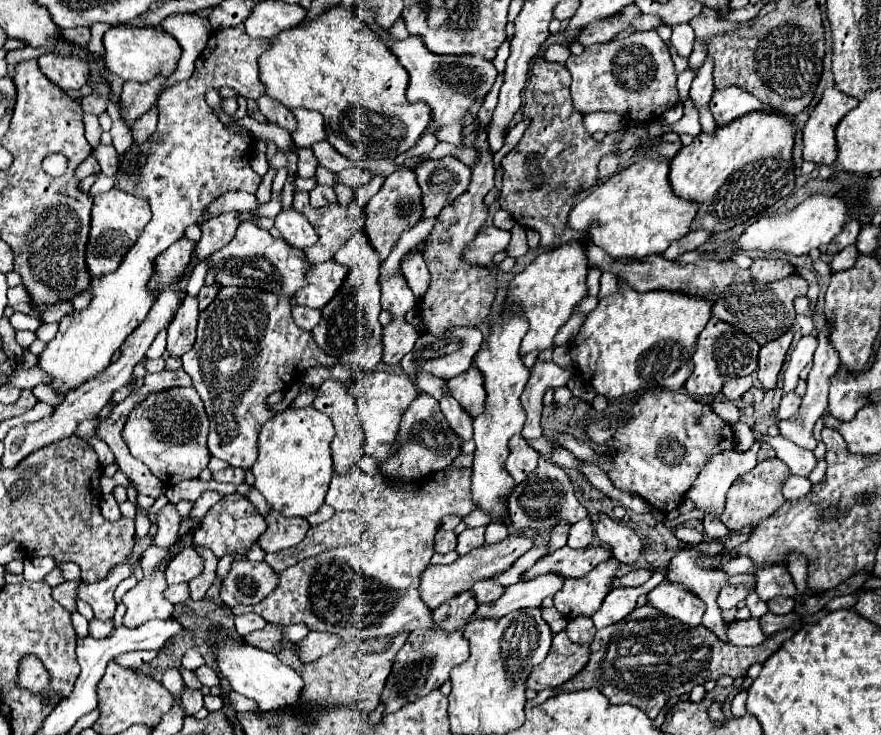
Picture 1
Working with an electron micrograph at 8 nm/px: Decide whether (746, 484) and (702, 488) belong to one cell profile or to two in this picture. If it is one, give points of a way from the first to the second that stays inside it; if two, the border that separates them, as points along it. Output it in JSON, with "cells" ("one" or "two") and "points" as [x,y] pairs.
{"cells":"two","points":[[720,519],[726,509],[729,489],[737,480],[737,477],[751,471],[758,462]]}

